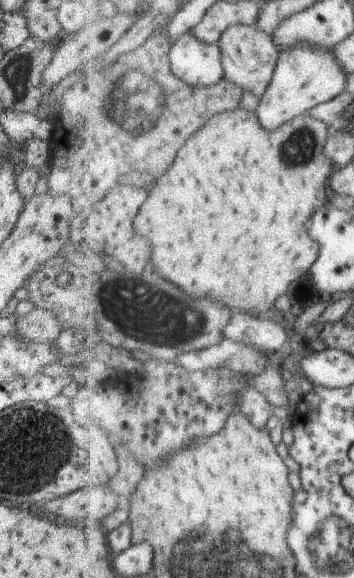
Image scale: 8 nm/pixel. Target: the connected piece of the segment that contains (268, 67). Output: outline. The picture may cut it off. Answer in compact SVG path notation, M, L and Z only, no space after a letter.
M234 25L225 30L218 45L224 62L224 78L231 80L237 86L241 86L243 90L253 94L258 99L262 99L265 92L272 86L281 58L280 48L277 48L273 35L257 28L257 25Z

